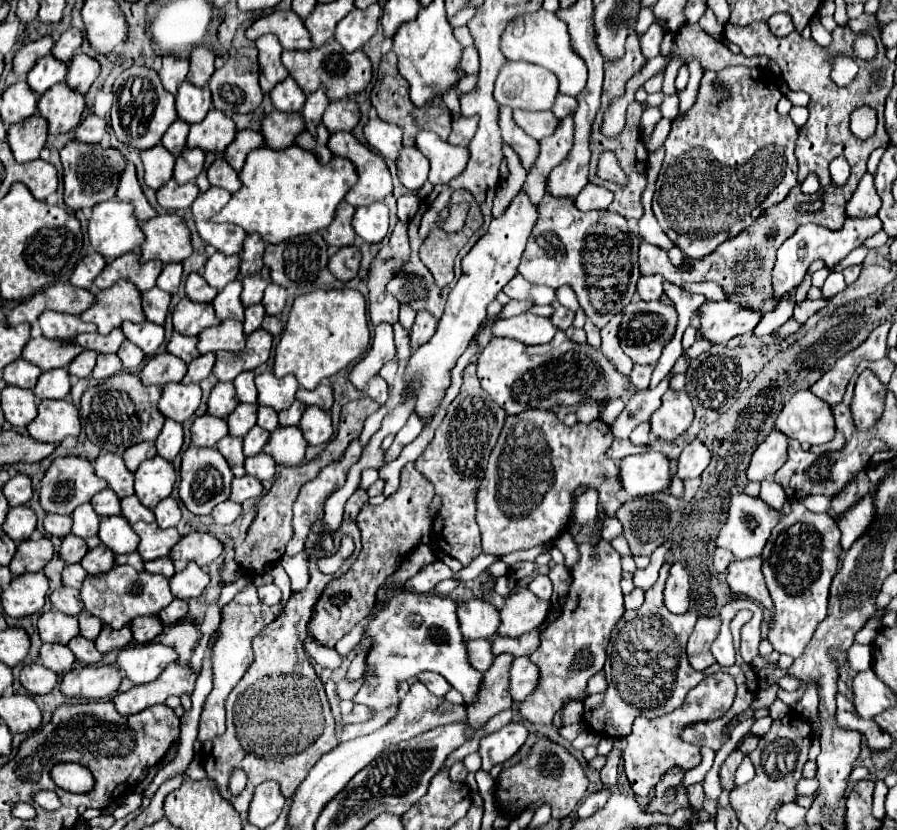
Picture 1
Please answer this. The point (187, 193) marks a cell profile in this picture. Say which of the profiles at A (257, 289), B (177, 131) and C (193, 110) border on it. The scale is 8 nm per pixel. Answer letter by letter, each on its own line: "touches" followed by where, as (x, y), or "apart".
A: apart
B: apart
C: apart

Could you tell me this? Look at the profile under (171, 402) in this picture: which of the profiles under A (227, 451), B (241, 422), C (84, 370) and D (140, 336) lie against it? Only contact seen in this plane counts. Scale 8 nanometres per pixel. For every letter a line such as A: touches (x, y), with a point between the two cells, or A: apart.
A: apart
B: apart
C: apart
D: apart

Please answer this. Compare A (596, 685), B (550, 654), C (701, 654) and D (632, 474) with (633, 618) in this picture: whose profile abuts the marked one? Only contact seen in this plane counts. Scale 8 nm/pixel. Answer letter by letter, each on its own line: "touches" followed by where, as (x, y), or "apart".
A: touches (603, 690)
B: touches (610, 640)
C: touches (687, 656)
D: apart

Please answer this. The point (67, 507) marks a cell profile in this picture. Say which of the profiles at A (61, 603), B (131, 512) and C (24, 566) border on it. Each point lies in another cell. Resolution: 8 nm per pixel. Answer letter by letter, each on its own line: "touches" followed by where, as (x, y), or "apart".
A: apart
B: apart
C: apart

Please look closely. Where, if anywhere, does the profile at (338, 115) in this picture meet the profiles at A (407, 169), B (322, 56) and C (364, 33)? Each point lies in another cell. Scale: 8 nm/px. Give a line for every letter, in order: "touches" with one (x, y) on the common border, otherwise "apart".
A: apart
B: touches (341, 98)
C: apart

